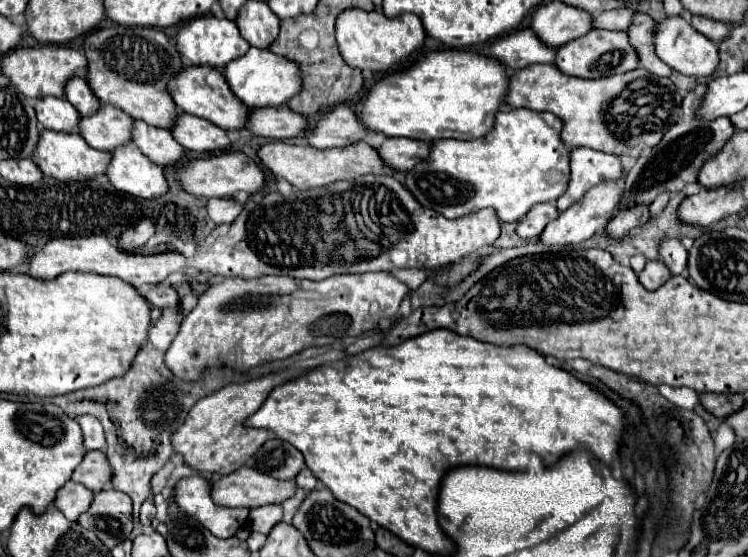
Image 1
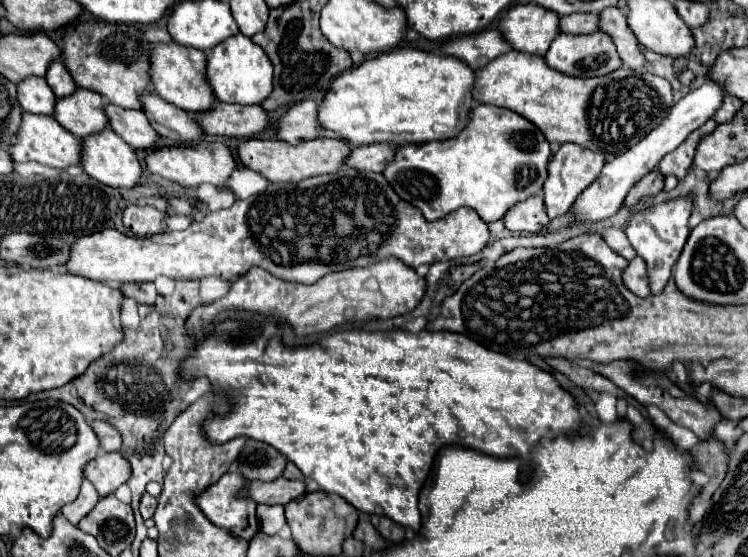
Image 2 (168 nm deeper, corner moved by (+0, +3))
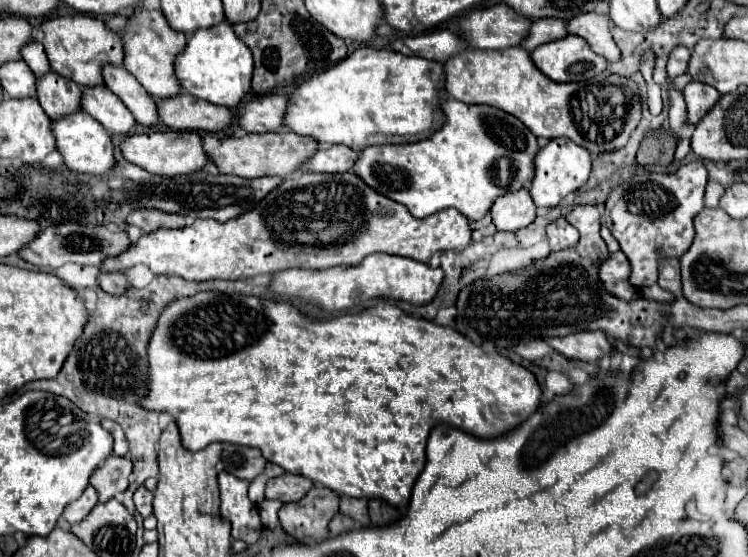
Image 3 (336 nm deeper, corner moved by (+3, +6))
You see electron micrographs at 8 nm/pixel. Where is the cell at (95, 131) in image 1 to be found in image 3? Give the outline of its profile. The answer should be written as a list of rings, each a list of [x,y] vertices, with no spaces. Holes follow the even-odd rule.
[[[48,73],[38,79],[36,97],[50,119],[62,119],[76,111],[82,111],[82,89],[78,83],[64,79],[56,73]]]

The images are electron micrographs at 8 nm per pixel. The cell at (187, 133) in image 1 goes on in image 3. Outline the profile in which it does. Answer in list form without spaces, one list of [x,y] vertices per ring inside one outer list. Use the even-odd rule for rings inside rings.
[[[106,65],[102,75],[106,79],[106,87],[130,109],[140,125],[150,129],[158,125],[158,109],[154,109],[154,97],[150,97],[146,89],[142,89],[142,85],[138,85],[138,81],[126,73],[124,67]]]

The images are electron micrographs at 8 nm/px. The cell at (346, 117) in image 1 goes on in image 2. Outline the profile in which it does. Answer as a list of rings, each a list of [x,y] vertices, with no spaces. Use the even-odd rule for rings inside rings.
[[[301,100],[299,104],[289,106],[279,120],[273,122],[277,138],[289,144],[299,144],[301,140],[321,136],[321,128],[317,128],[317,102]]]

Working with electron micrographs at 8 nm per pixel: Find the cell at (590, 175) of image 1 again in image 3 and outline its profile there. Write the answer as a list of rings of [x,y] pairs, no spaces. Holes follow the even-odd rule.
[[[562,137],[562,139],[552,139],[544,149],[540,149],[538,157],[534,159],[534,165],[536,165],[536,175],[530,187],[530,195],[536,207],[554,209],[568,193],[578,191],[588,181],[592,171],[592,157],[586,149]]]

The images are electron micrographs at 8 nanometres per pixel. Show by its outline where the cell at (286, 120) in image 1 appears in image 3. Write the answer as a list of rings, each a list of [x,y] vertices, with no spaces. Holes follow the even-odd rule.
[[[188,93],[156,103],[160,121],[174,131],[222,131],[232,125],[236,117],[232,109],[208,105],[208,101],[198,101]]]

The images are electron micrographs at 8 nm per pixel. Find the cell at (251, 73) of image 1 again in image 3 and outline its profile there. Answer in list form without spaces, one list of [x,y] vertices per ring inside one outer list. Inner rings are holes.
[[[228,21],[192,33],[186,43],[186,49],[176,57],[176,77],[182,89],[214,105],[238,107],[242,99],[250,93],[252,75],[254,75],[252,53],[250,49],[246,49],[246,45],[242,45],[242,39],[234,33]]]

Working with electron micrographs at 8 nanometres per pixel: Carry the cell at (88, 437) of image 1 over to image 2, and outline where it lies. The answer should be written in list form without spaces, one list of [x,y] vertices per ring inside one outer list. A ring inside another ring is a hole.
[[[95,420],[91,426],[97,432],[97,436],[101,440],[101,448],[105,452],[119,452],[121,450],[121,434],[115,426],[111,426],[109,422],[99,422],[99,420]]]

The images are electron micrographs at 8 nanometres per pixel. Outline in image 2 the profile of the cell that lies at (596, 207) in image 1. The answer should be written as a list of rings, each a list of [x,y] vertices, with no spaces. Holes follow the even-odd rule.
[[[707,80],[701,88],[689,92],[687,96],[683,96],[667,114],[667,118],[657,126],[653,128],[639,144],[635,144],[633,148],[629,148],[625,154],[621,156],[615,156],[613,162],[607,162],[601,176],[575,200],[573,204],[573,212],[575,212],[575,222],[583,222],[583,220],[591,220],[591,222],[597,222],[597,220],[605,220],[609,216],[613,216],[619,206],[623,204],[629,188],[641,180],[641,176],[645,176],[645,172],[651,172],[665,154],[669,154],[671,150],[675,150],[683,140],[685,136],[689,136],[689,132],[693,132],[695,128],[699,128],[701,124],[705,124],[705,120],[709,120],[713,116],[713,112],[721,106],[721,100],[725,96],[725,90]]]

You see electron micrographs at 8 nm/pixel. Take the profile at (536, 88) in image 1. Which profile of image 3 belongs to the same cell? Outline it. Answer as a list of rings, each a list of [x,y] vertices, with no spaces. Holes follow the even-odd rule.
[[[508,47],[504,51],[480,51],[480,49],[462,51],[444,63],[444,71],[446,71],[446,91],[454,99],[464,103],[484,103],[498,107],[518,117],[536,137],[546,137],[546,139],[568,137],[576,145],[588,149],[592,155],[606,153],[612,149],[622,149],[642,119],[644,105],[640,101],[640,89],[630,79],[624,79],[614,73],[604,73],[600,79],[592,79],[592,81],[556,83],[550,77],[546,77],[542,71],[538,71],[530,53],[522,47]]]

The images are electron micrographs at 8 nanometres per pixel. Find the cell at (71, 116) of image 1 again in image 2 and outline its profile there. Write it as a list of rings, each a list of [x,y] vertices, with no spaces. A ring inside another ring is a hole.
[[[29,76],[17,84],[17,98],[25,112],[51,114],[55,104],[55,94],[41,76]]]

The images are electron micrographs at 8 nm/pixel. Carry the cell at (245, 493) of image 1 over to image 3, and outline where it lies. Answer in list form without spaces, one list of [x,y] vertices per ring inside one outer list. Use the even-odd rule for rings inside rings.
[[[286,473],[282,477],[270,479],[266,483],[266,499],[278,499],[282,503],[292,503],[292,501],[300,501],[312,487],[312,481],[302,477],[302,475],[294,475],[294,473]]]

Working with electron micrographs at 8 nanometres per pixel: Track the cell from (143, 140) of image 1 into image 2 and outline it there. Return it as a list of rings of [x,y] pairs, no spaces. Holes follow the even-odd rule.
[[[113,104],[105,106],[105,116],[109,128],[121,136],[135,150],[151,150],[157,142],[157,132],[153,132],[147,116],[141,110],[125,110]]]

